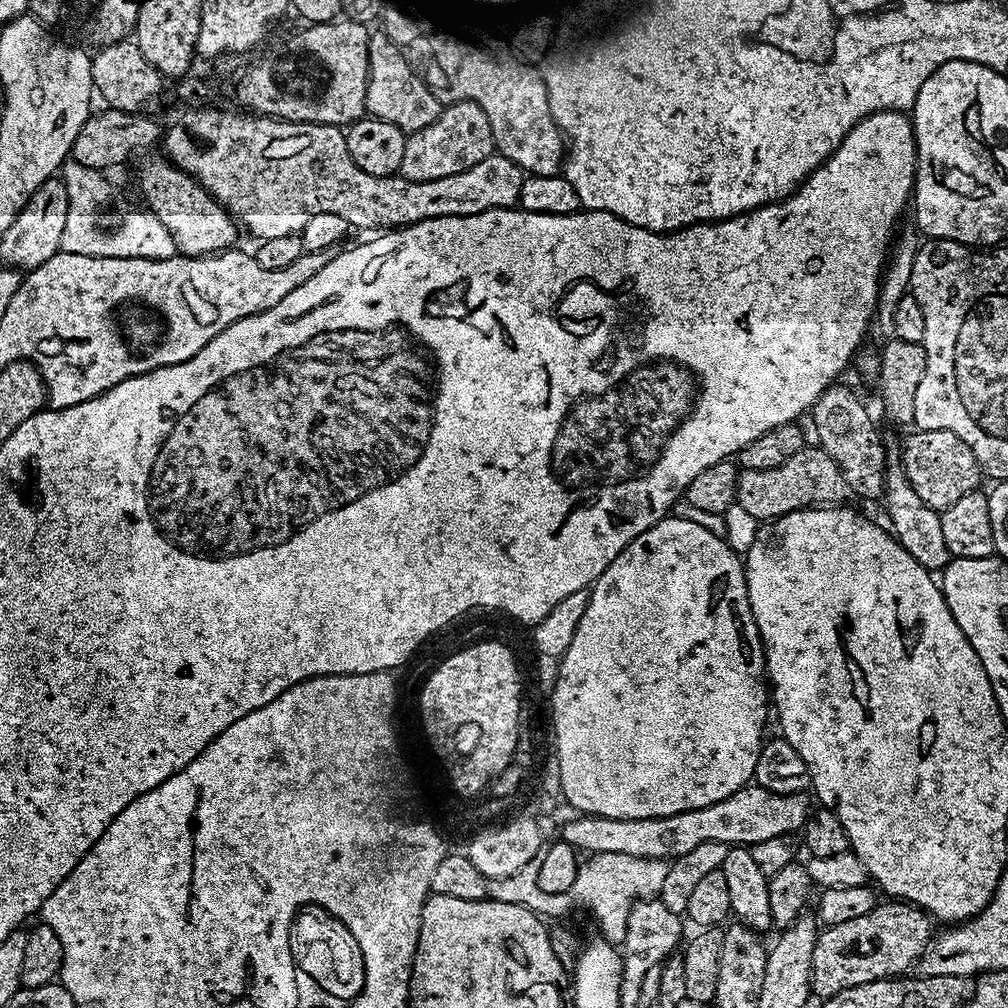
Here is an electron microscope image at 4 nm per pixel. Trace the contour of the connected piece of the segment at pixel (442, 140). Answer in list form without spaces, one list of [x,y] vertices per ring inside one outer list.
[[[461,102],[449,104],[443,111],[444,113],[441,116],[439,113],[433,119],[430,126],[424,128],[421,132],[411,133],[404,141],[402,166],[399,175],[403,179],[409,180],[411,184],[426,184],[440,178],[450,178],[462,174],[470,170],[472,166],[478,166],[478,162],[482,162],[487,156],[493,155],[492,131],[490,130],[490,124],[486,122],[486,116],[482,114],[482,110],[478,110],[473,104]]]

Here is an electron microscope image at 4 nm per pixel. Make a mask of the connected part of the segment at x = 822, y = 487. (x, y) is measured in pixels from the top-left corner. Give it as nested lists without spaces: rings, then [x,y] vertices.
[[[819,446],[805,447],[804,451],[794,454],[790,462],[784,462],[782,466],[776,466],[774,470],[746,470],[740,475],[740,484],[736,487],[736,504],[748,516],[753,516],[760,522],[771,522],[780,516],[786,516],[791,512],[800,512],[804,508],[817,506],[840,506],[849,498],[850,491],[842,470],[835,464],[834,458],[830,458]]]

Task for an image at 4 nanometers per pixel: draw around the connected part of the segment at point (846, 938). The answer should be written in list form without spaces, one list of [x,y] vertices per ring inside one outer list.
[[[880,902],[870,914],[842,922],[839,926],[827,926],[817,935],[812,959],[812,990],[820,998],[836,996],[848,987],[861,986],[875,980],[903,977],[924,953],[924,948],[934,939],[932,932],[933,917],[921,908],[907,902]]]

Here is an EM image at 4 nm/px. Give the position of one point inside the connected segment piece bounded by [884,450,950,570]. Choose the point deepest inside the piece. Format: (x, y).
(917, 527)

